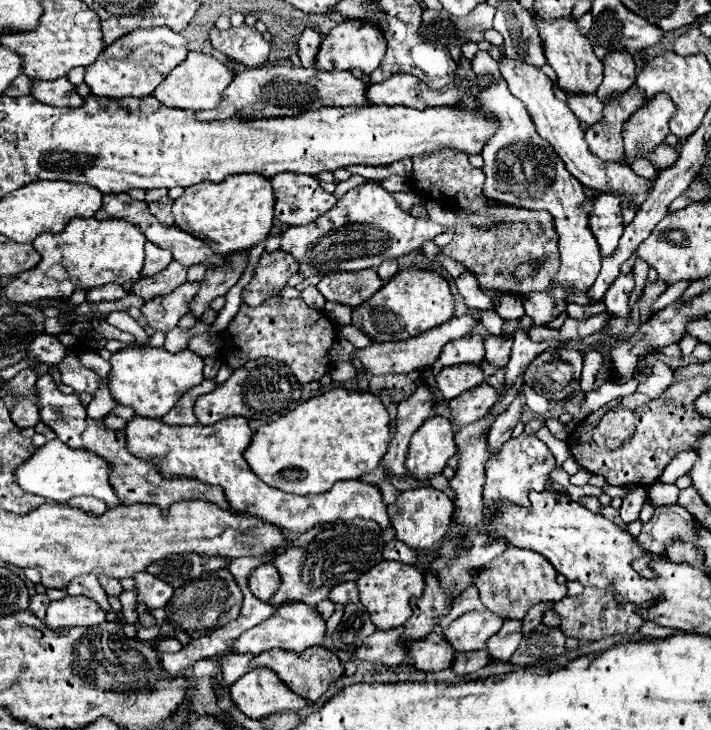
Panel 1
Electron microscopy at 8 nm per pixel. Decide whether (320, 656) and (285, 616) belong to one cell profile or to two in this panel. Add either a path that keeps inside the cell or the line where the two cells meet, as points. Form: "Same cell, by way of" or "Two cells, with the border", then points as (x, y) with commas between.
Two cells, with the border (255, 656), (261, 655), (266, 651), (276, 649), (281, 649), (284, 651), (300, 654), (303, 653), (306, 649), (312, 648), (313, 646), (324, 644)

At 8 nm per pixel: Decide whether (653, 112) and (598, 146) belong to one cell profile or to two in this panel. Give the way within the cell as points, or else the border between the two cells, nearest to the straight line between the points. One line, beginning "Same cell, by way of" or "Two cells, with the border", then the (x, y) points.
Two cells, with the border (625, 158), (625, 145), (623, 142), (625, 122), (638, 109), (641, 109), (641, 106), (645, 106), (647, 98)

